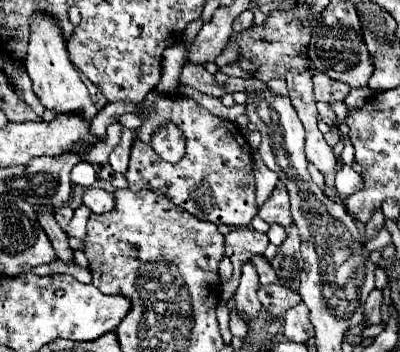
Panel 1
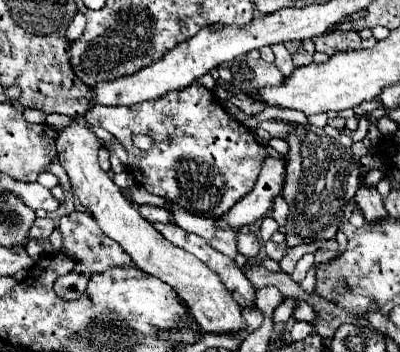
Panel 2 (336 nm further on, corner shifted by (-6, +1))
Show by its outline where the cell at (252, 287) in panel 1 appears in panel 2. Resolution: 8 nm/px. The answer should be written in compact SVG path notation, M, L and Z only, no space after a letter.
M240 231L238 233L238 253L242 253L248 261L256 259L260 253L260 241L252 231Z

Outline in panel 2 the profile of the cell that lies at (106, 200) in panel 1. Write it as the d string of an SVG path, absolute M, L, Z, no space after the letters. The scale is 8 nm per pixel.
M142 205L142 207L140 207L140 213L142 213L142 217L144 217L144 219L150 219L150 223L154 223L154 221L162 221L162 223L172 221L172 215L170 215L164 207L156 207L156 205Z

